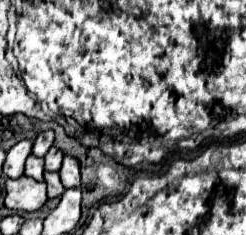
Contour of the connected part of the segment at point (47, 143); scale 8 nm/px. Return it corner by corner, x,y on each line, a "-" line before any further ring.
46,130
46,132
40,132
34,140
34,146
32,146
32,154
36,156
44,156
48,152
48,148
52,146
54,142
54,132
52,130

